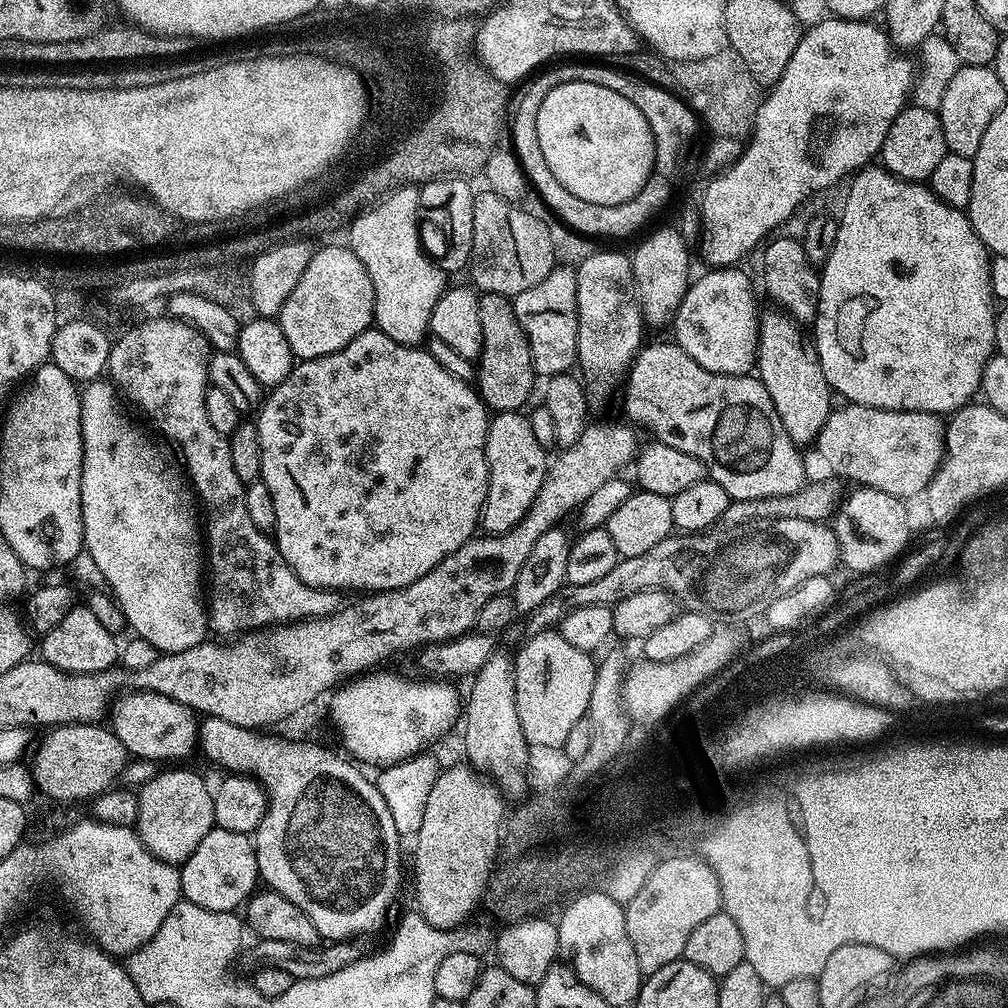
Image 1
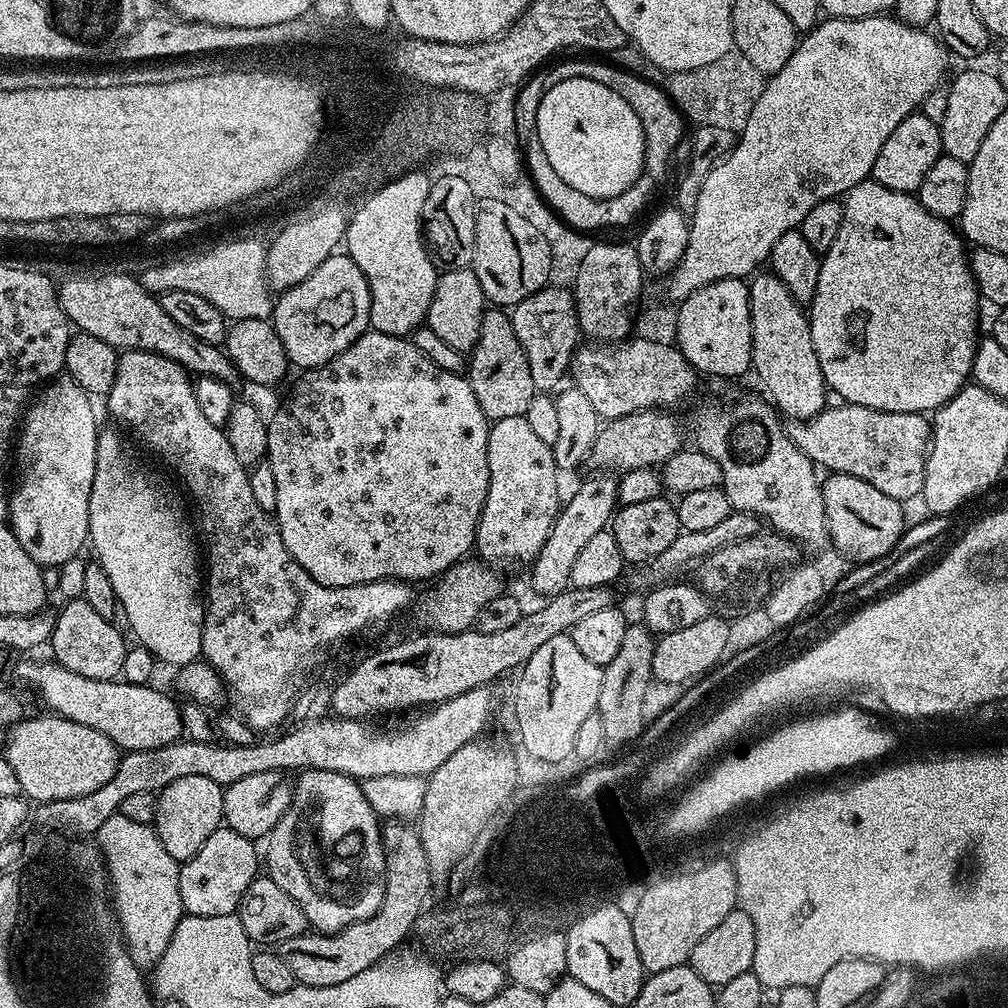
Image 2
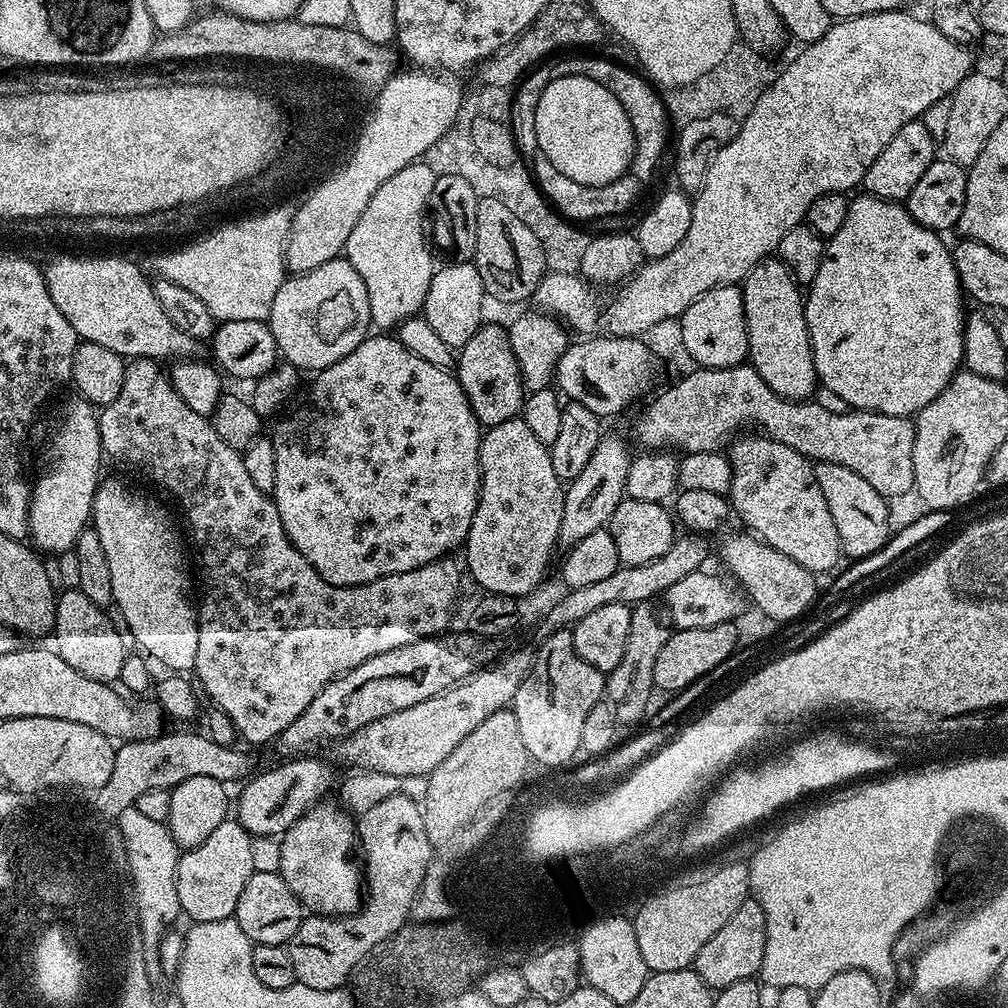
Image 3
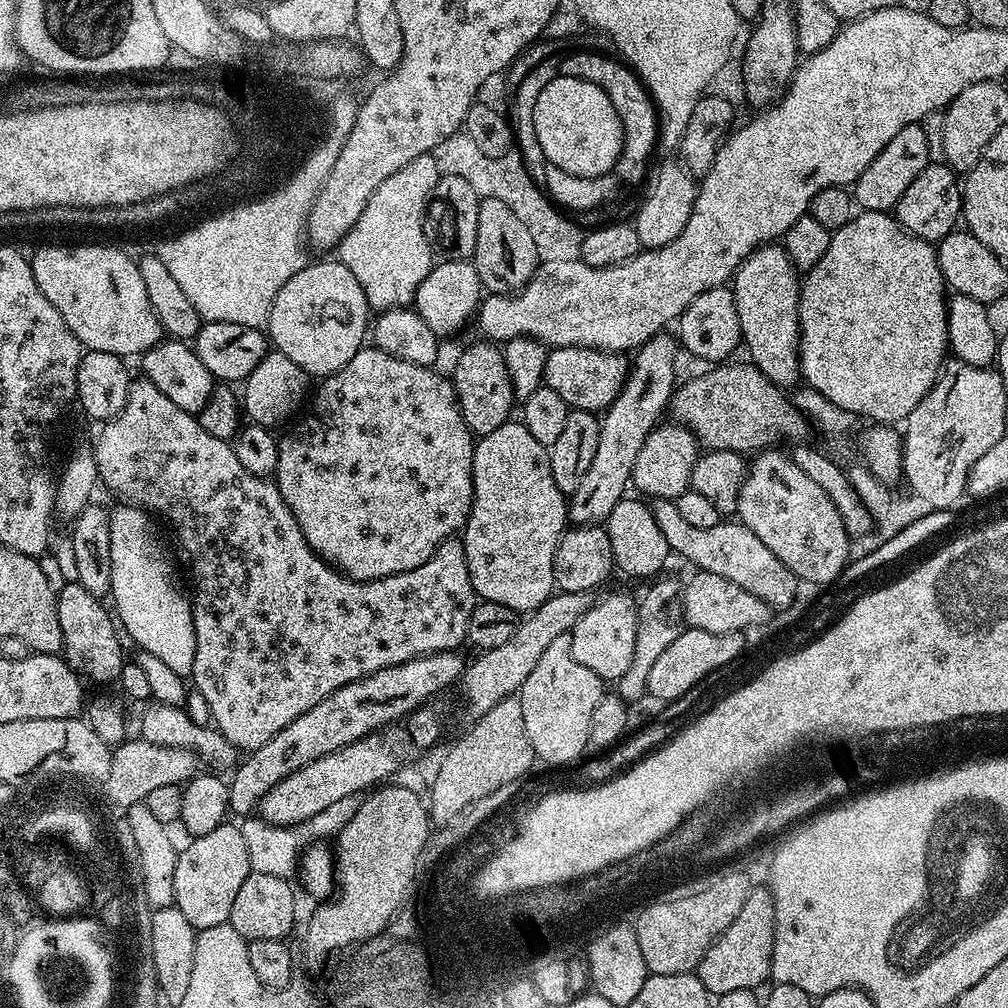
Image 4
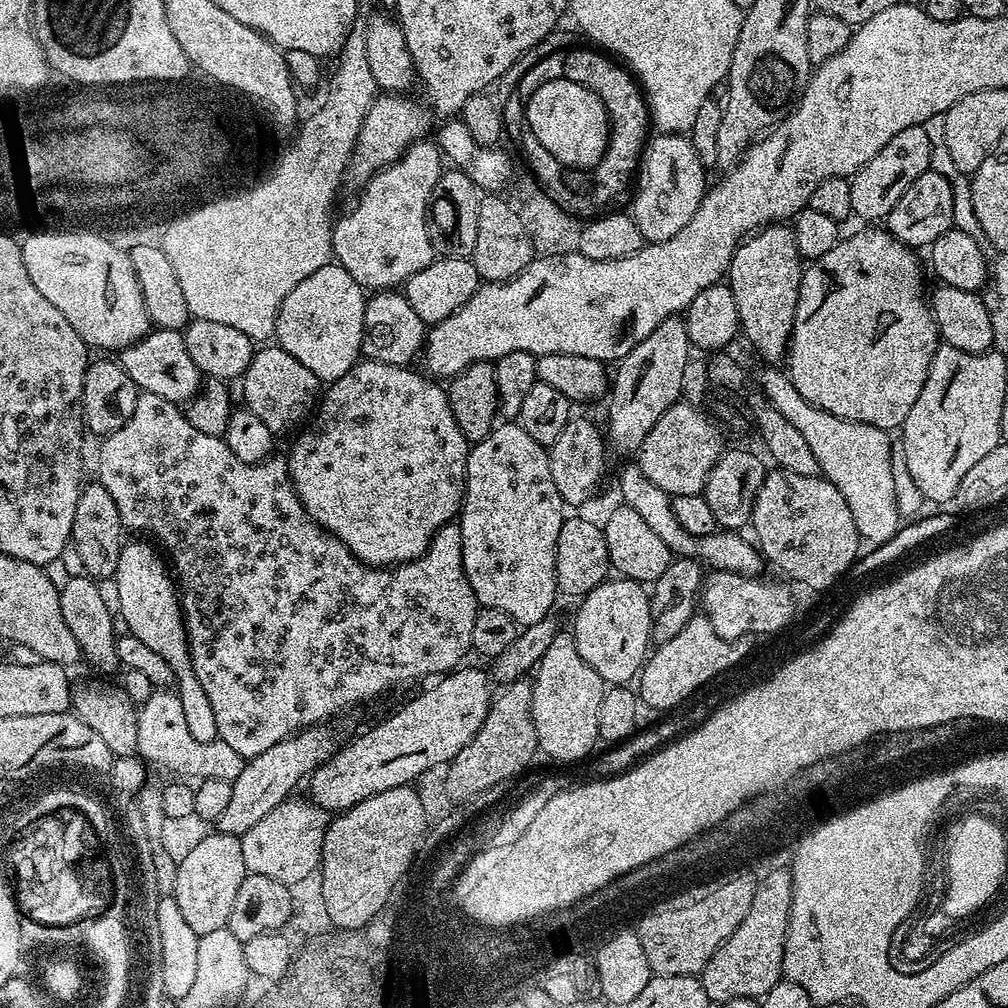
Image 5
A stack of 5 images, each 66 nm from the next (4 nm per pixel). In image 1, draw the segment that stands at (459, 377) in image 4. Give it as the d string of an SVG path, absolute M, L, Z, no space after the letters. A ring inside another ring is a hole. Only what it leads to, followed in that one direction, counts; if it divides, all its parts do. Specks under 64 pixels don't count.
M483 293L478 302L478 315L482 321L482 350L478 357L475 387L485 408L493 413L519 412L532 396L532 387L538 377L532 365L530 342L514 314L509 297L502 294Z

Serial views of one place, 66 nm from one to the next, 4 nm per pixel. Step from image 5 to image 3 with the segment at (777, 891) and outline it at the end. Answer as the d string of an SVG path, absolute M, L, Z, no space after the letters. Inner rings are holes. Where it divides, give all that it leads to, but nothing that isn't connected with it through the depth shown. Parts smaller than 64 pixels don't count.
M747 900L730 922L698 950L694 970L702 978L702 982L713 990L719 990L731 986L734 982L753 979L759 973L762 966L762 954L766 950L766 918L760 909L757 900Z

